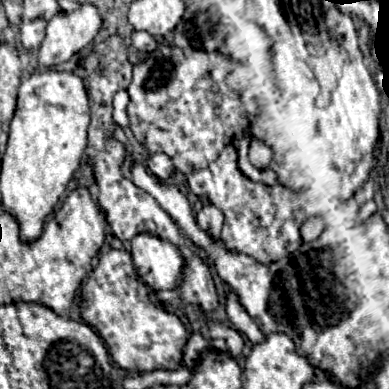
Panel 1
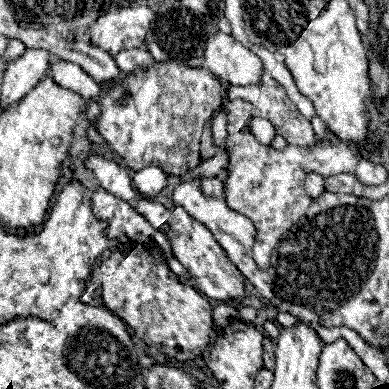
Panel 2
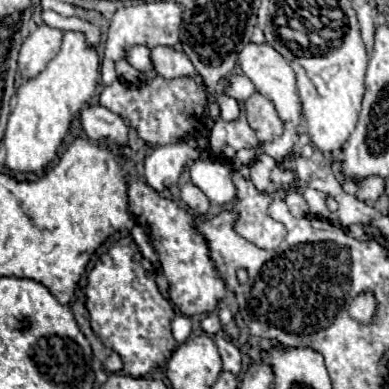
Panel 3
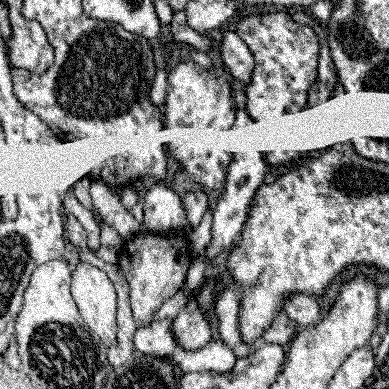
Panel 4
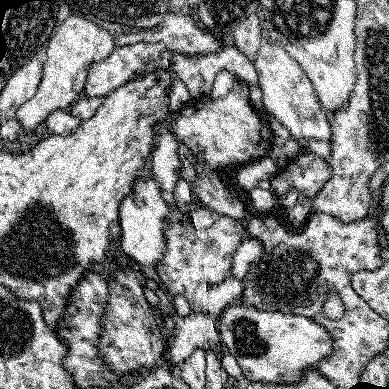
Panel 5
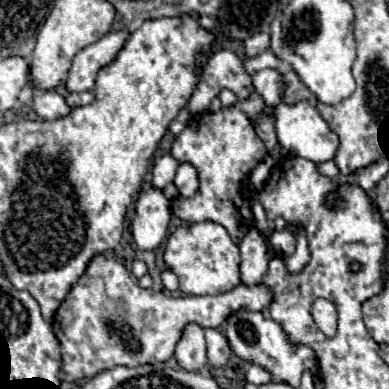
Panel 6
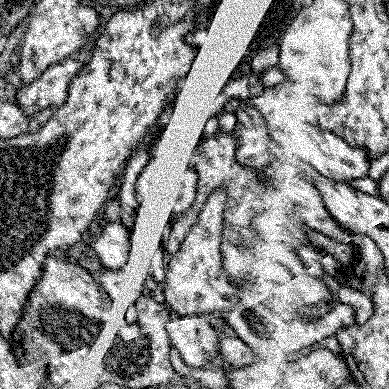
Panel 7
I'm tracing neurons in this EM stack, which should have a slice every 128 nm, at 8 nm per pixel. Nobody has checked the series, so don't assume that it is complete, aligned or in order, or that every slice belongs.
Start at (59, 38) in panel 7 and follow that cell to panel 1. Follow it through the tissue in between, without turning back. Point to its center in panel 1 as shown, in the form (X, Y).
(49, 133)

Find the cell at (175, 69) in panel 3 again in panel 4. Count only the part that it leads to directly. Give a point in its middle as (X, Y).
(192, 331)

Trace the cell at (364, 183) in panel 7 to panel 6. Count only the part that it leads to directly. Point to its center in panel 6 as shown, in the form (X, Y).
(329, 169)

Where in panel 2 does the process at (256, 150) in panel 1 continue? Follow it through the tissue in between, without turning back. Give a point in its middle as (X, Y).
(264, 131)

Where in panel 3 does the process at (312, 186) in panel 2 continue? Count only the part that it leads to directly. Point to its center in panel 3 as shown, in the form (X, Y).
(297, 204)

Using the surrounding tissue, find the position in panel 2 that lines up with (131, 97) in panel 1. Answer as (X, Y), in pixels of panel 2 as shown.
(110, 114)

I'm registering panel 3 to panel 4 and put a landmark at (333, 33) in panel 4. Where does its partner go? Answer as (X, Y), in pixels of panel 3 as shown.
(80, 361)

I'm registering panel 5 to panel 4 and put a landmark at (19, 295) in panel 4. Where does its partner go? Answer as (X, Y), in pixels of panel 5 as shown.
(367, 74)

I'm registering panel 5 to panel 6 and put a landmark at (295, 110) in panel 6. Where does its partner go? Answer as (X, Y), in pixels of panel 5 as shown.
(296, 95)

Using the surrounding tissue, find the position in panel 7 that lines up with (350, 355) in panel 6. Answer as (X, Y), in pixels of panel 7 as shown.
(381, 352)

